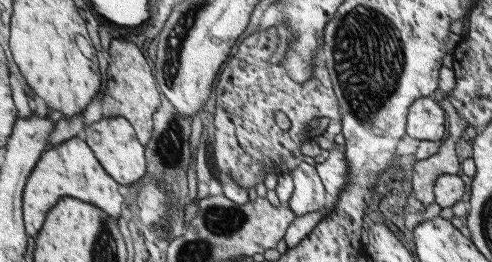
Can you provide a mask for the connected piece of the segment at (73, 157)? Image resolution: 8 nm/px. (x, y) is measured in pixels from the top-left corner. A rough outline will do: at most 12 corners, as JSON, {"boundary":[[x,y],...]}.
{"boundary":[[91,144],[49,148],[25,190],[34,238],[65,197],[122,216],[120,183]]}

